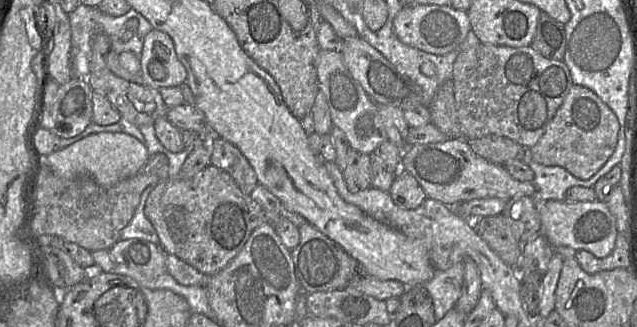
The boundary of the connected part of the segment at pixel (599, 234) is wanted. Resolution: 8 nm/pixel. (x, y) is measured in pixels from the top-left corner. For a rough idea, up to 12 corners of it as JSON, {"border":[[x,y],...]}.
{"border":[[605,202],[538,204],[540,234],[597,258],[615,248]]}

